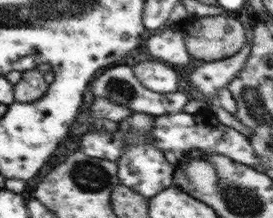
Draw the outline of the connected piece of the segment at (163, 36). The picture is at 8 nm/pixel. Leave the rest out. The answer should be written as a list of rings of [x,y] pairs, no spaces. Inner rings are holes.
[[[177,29],[164,30],[160,35],[149,37],[142,44],[142,51],[147,51],[153,59],[180,67],[193,67],[194,59],[187,52],[184,35]]]

